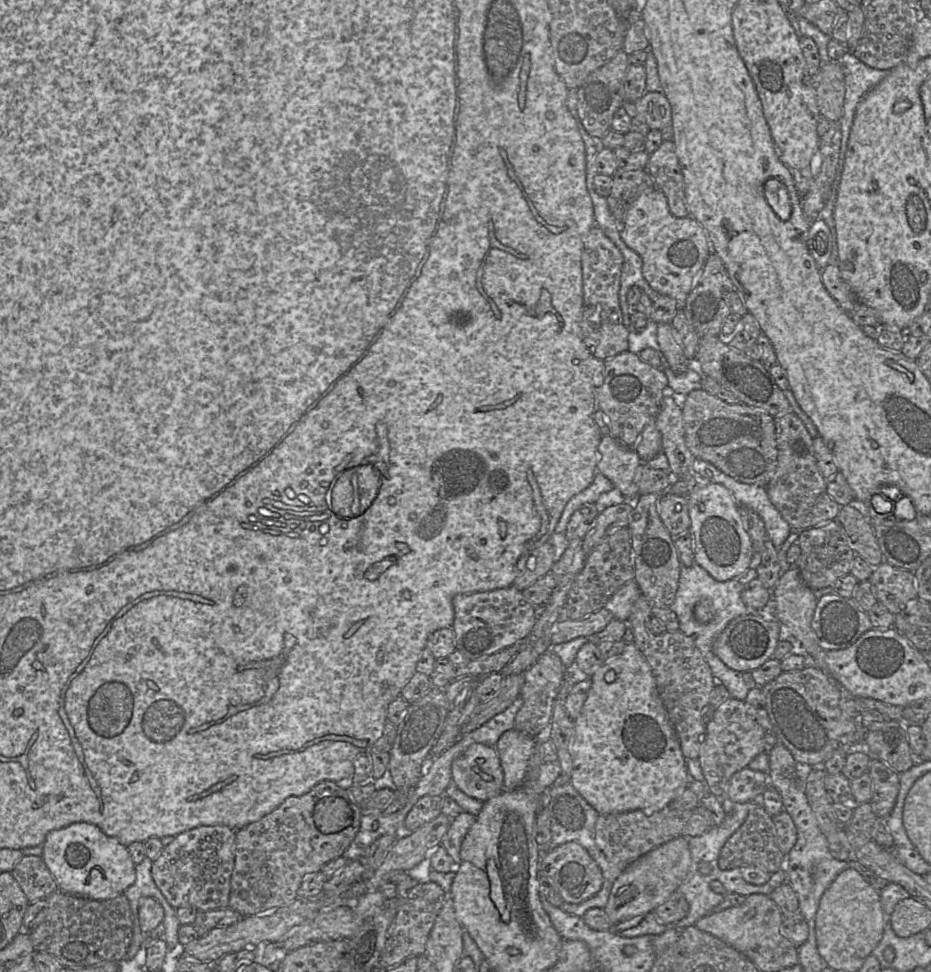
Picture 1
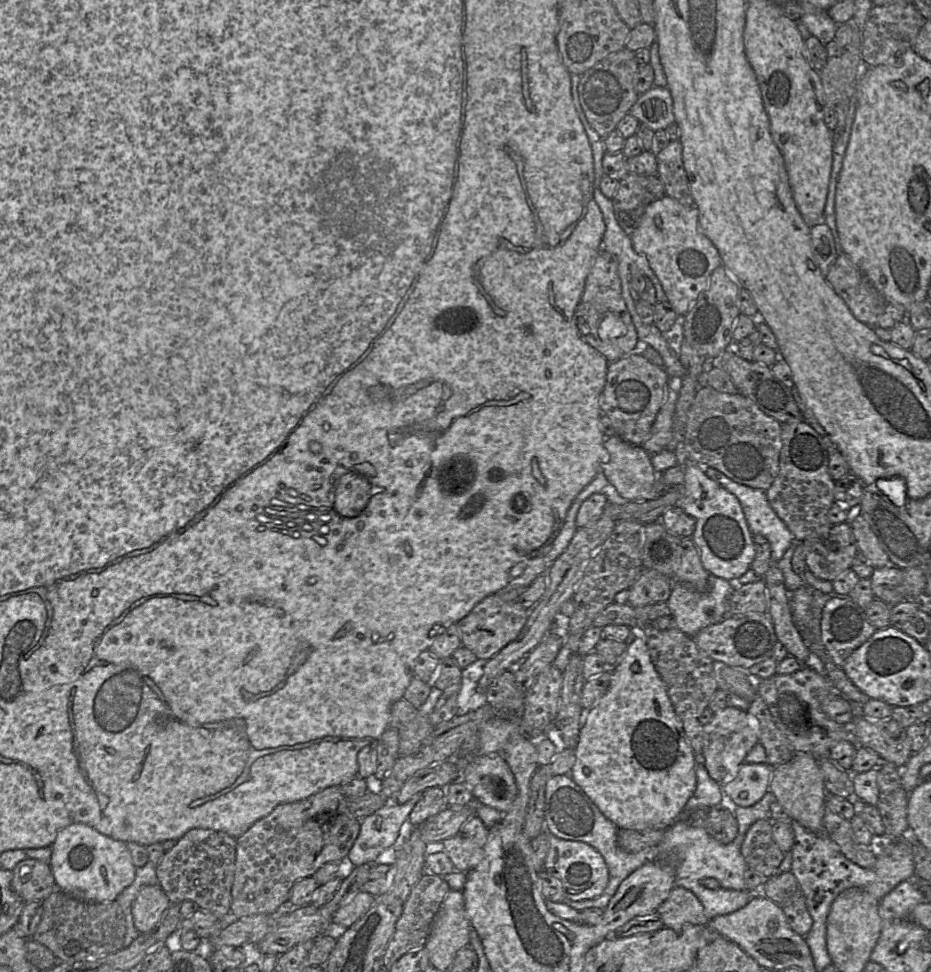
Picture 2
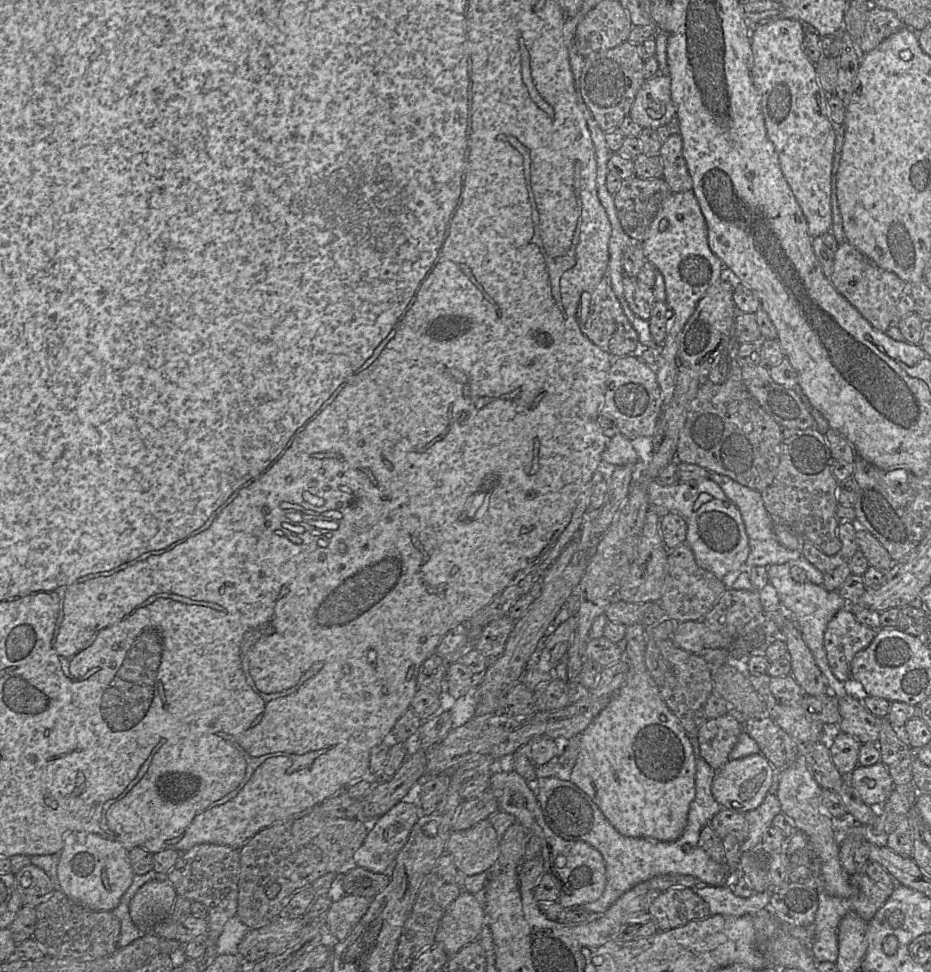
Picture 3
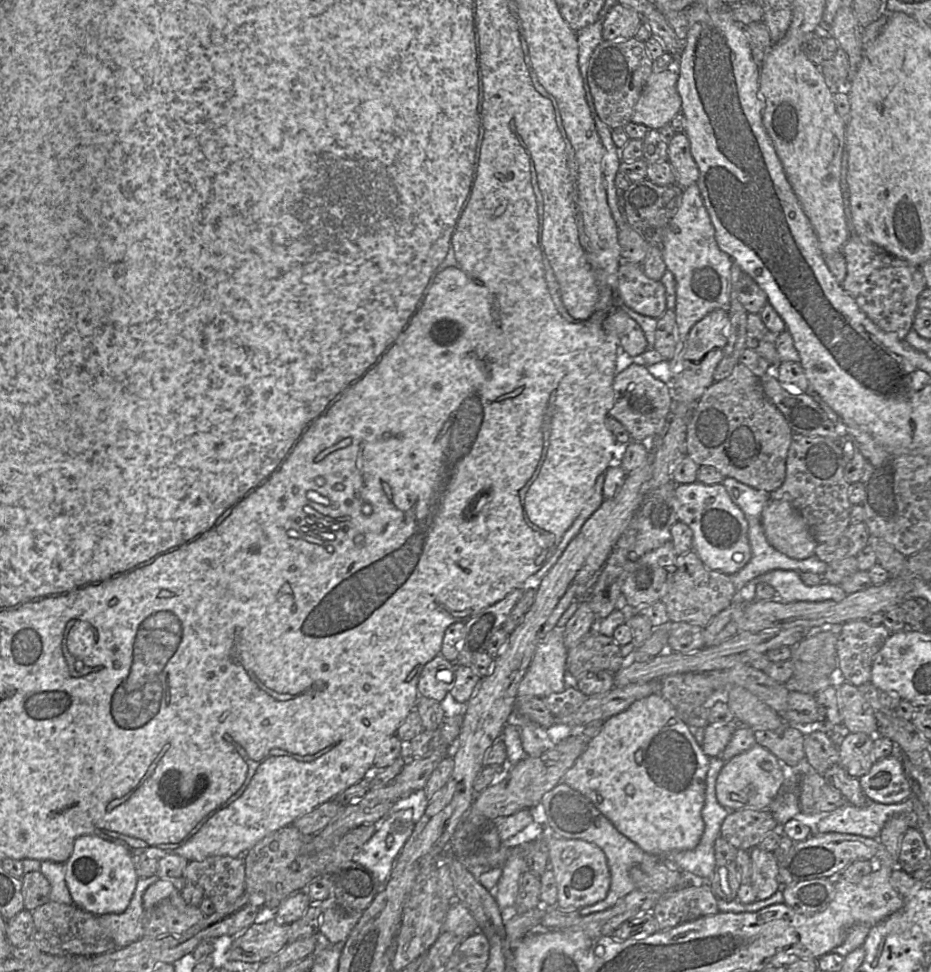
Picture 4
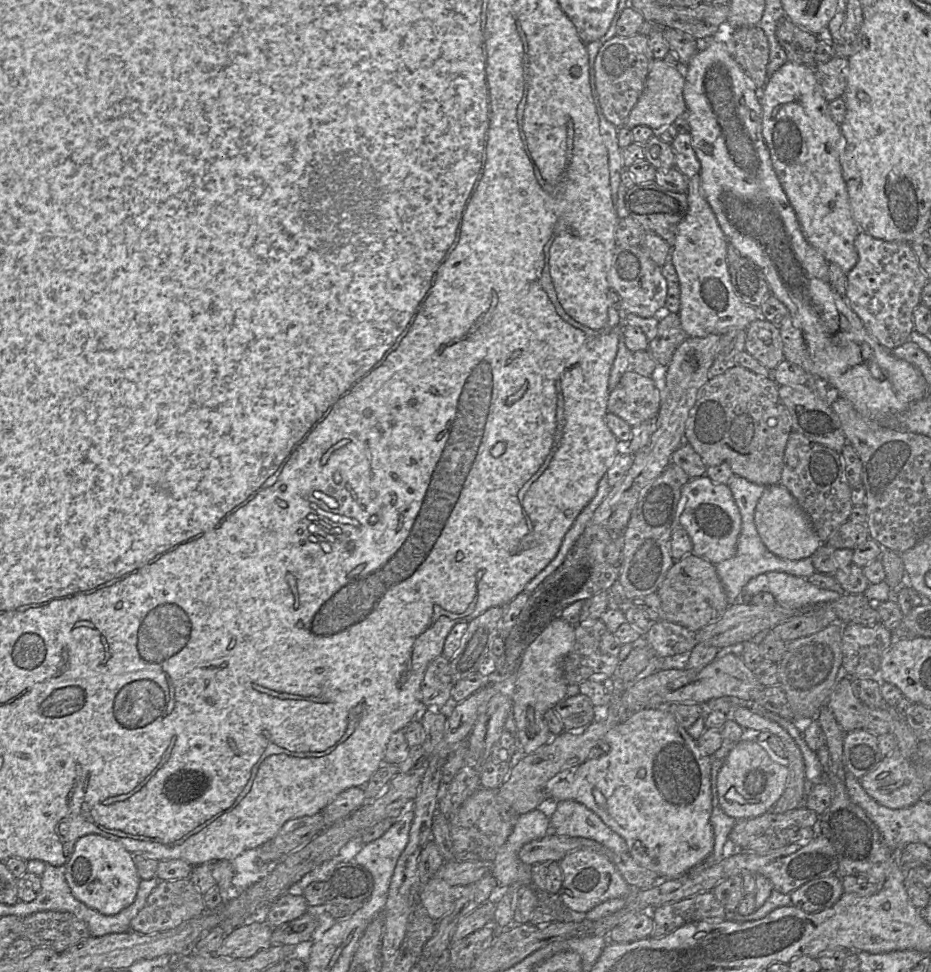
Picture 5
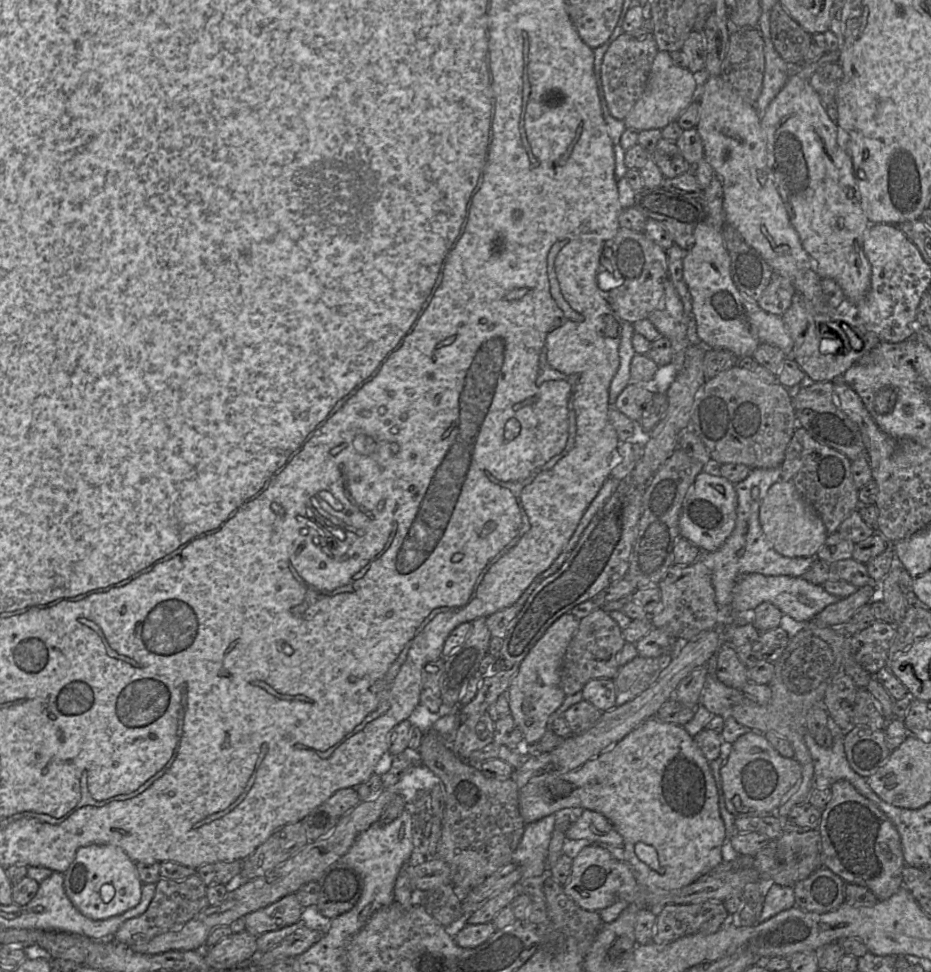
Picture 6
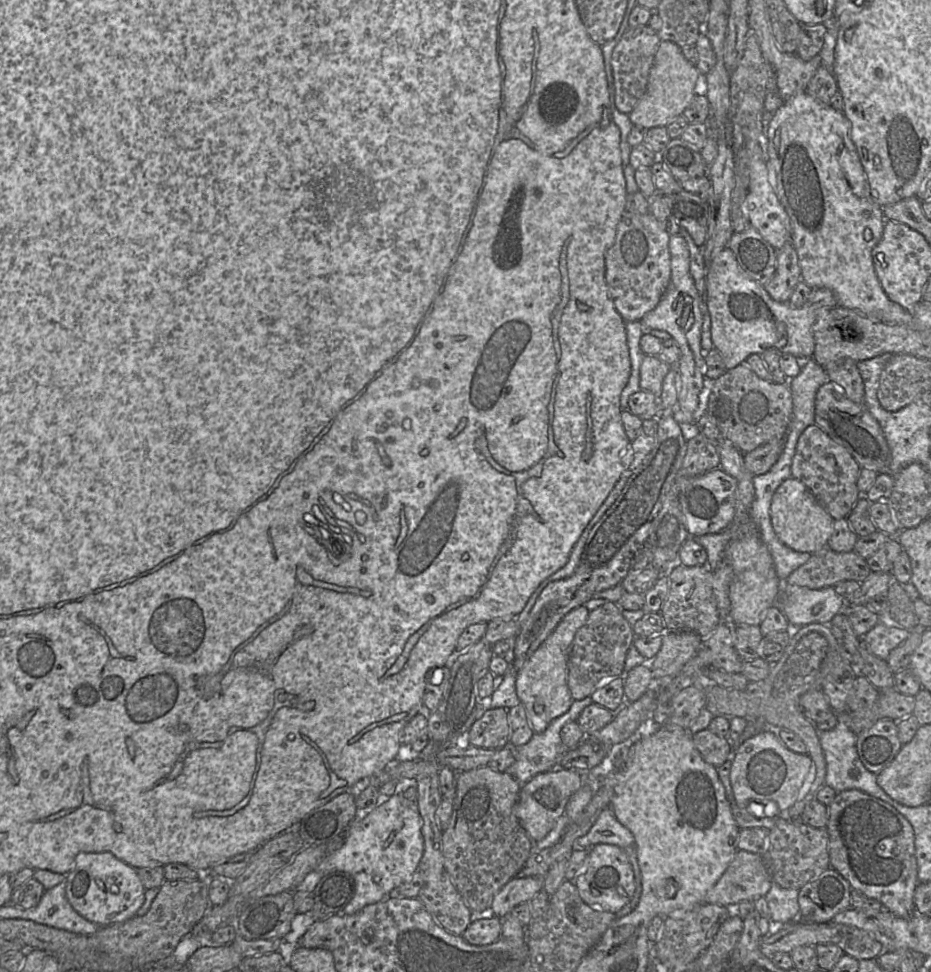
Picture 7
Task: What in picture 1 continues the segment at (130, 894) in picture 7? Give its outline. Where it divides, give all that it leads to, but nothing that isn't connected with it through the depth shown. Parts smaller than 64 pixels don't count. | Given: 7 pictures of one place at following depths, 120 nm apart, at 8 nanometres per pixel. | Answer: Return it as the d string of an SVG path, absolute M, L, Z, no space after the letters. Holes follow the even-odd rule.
M76 822L50 831L43 843L42 858L59 889L93 900L113 899L136 879L136 864L127 847L89 822Z

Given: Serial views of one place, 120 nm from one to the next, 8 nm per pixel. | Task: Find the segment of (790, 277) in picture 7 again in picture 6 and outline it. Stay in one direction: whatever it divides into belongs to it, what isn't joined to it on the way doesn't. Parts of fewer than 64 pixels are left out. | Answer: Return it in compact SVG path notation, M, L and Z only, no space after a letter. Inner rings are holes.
M773 273L770 283L756 303L765 312L781 316L791 305L795 292L787 277Z

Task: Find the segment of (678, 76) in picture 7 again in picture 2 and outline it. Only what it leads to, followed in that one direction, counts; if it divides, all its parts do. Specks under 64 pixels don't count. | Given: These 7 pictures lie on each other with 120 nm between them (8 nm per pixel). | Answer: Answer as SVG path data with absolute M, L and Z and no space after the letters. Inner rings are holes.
M652 86L639 95L629 113L653 131L674 122L673 102L667 87Z

